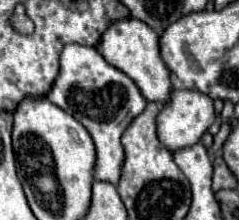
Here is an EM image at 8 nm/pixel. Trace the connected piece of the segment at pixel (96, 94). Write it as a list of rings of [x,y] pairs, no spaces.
[[[66,44],[60,54],[60,70],[48,92],[48,100],[72,114],[92,136],[96,144],[94,178],[118,184],[122,170],[122,132],[146,108],[146,98],[140,94],[132,78],[110,66],[92,46]]]

